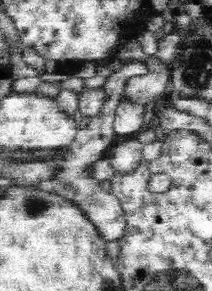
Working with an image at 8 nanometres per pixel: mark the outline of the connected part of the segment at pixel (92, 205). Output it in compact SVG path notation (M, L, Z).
M131 59L127 62L126 60L121 61L121 66L117 72L113 72L110 76L107 76L107 80L101 87L105 93L105 102L103 108L99 110L99 114L90 117L90 122L85 128L79 129L76 132L73 142L62 149L61 155L58 160L55 161L51 166L51 180L53 184L52 193L57 194L60 198L69 200L74 206L77 206L84 214L85 217L96 227L98 234L103 238L105 242L119 241L119 238L123 236L125 229L125 220L123 217L123 212L121 211L120 203L116 200L115 197L109 195L107 192L104 192L99 185L99 181L92 175L92 164L105 158L105 151L111 147L113 140L115 140L117 134L114 131L114 118L116 115L116 106L123 101L124 94L126 91L127 83L130 78L134 76L141 76L148 72L147 66L143 61L137 59Z

